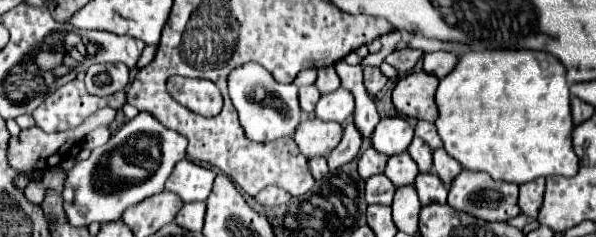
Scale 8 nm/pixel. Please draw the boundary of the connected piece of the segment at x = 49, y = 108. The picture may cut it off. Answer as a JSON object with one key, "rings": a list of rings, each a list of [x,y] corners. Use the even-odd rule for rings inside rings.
{"rings":[[[75,79],[55,93],[47,95],[45,101],[33,111],[35,123],[45,133],[67,131],[81,125],[91,113],[101,107],[121,109],[125,105],[125,91],[117,91],[107,97],[93,97],[85,91],[83,81]]]}

